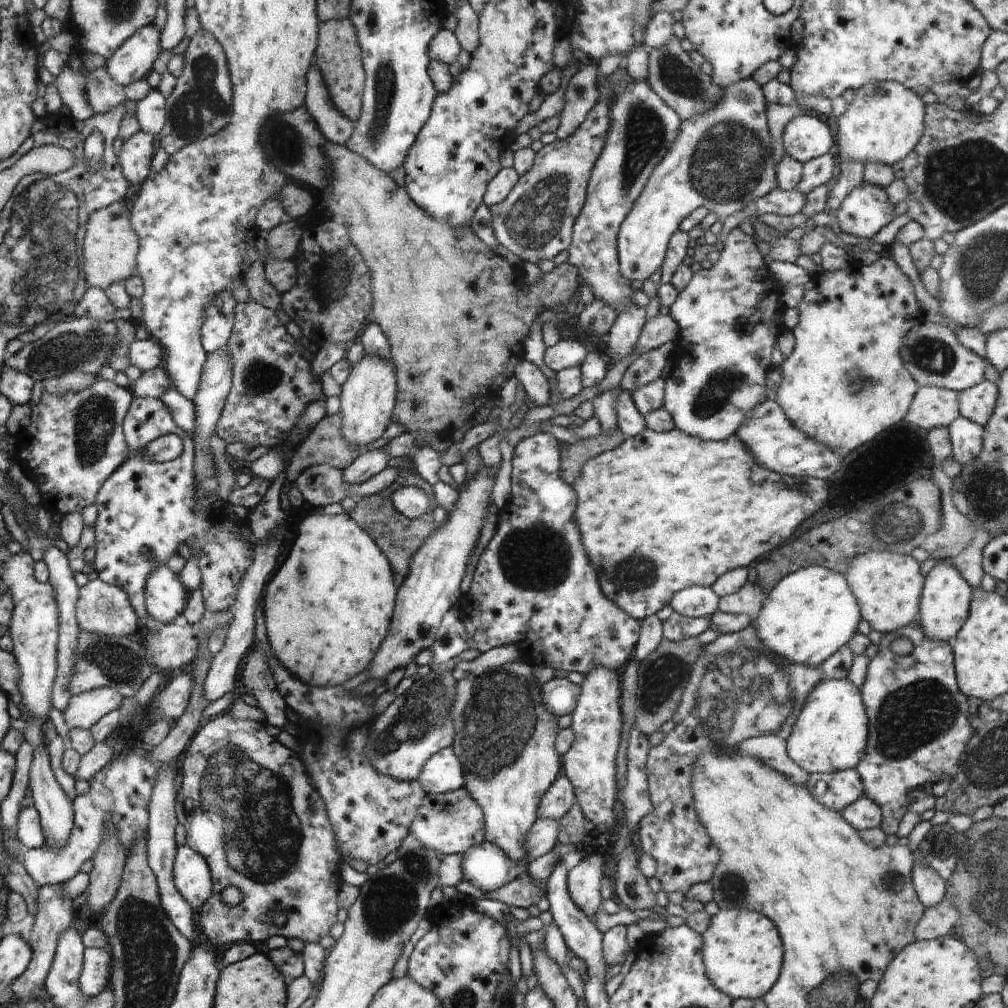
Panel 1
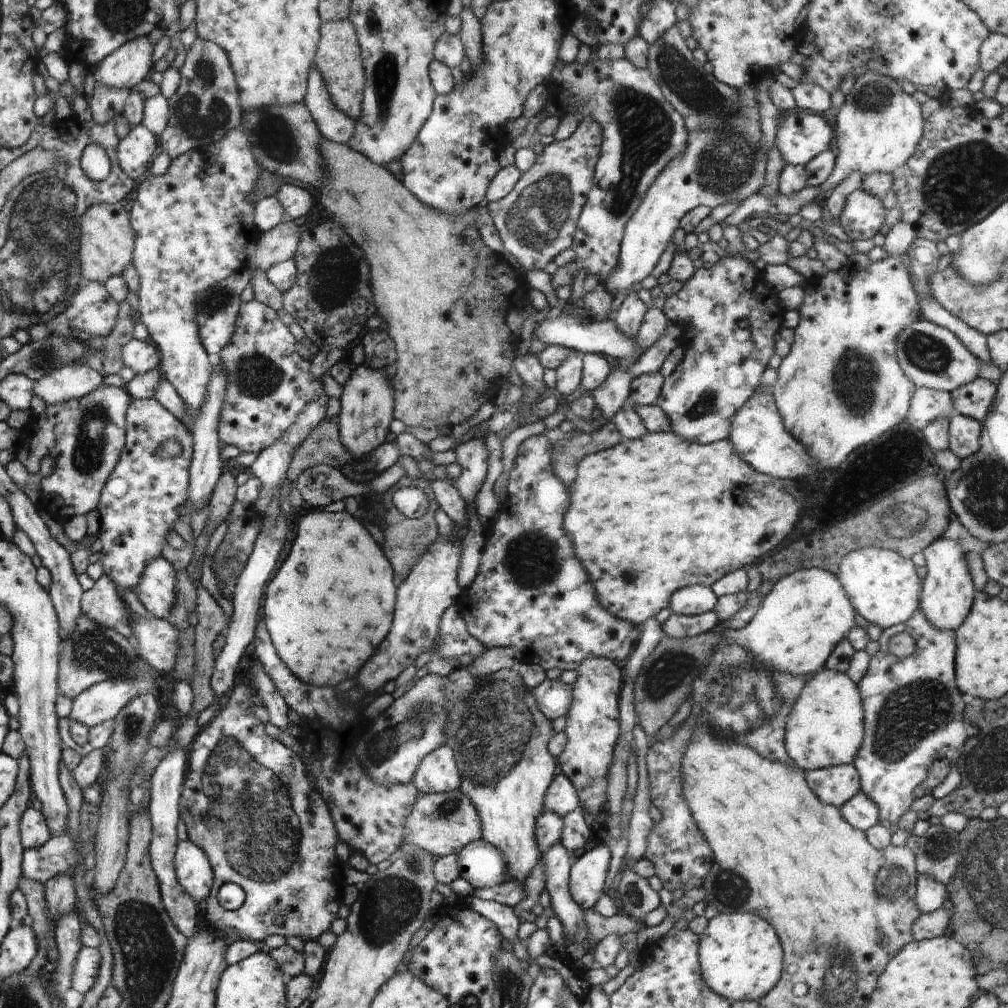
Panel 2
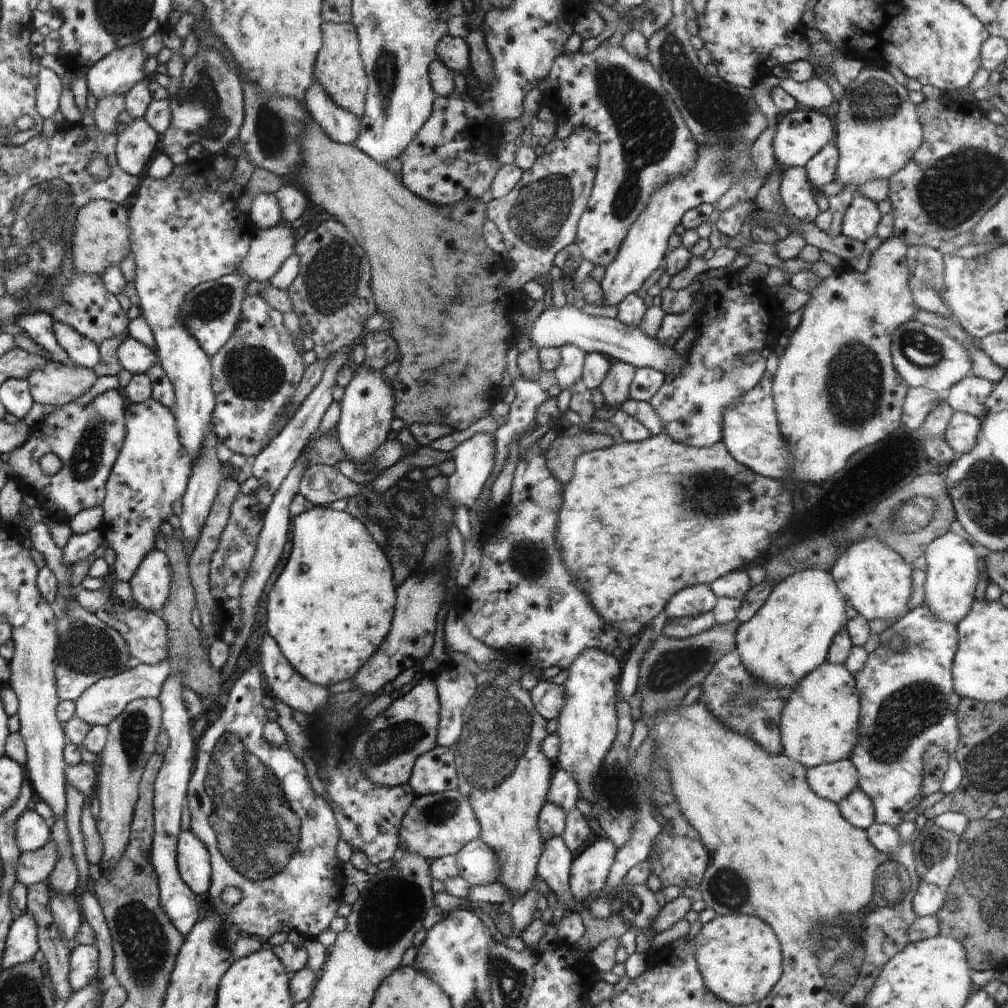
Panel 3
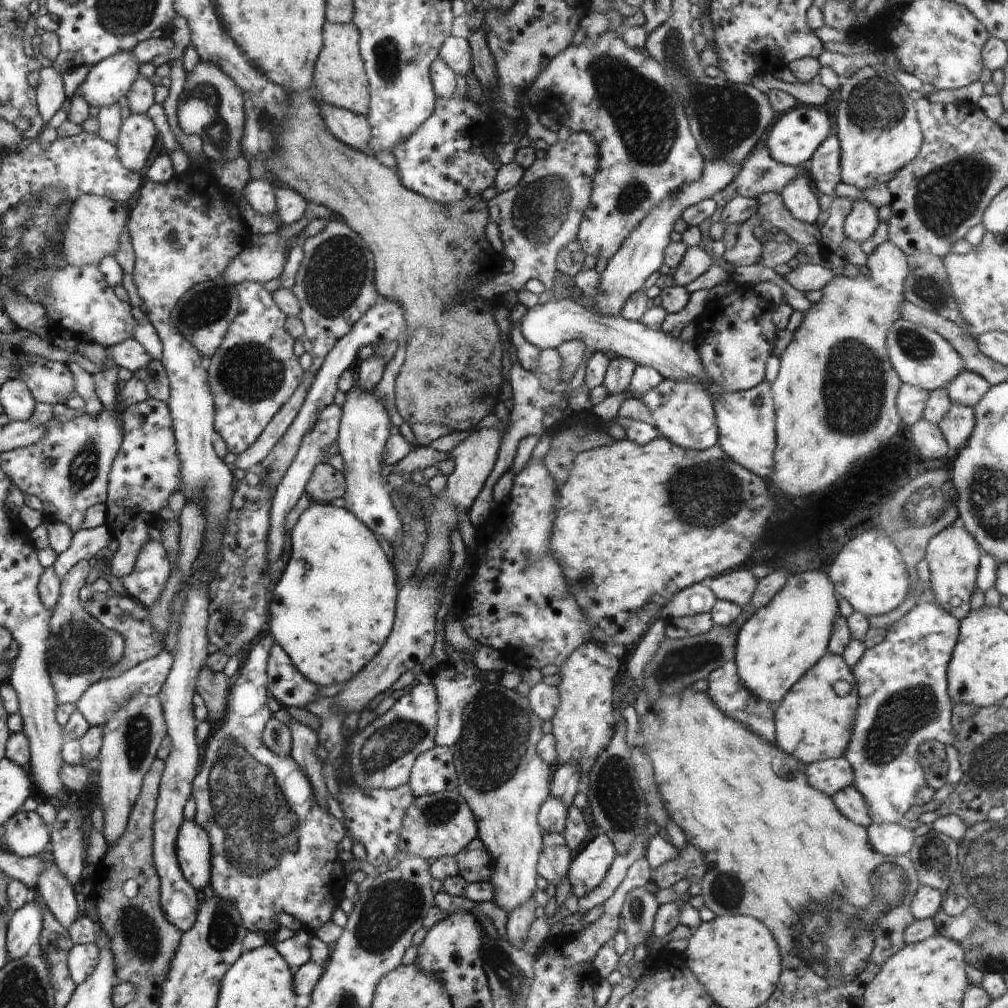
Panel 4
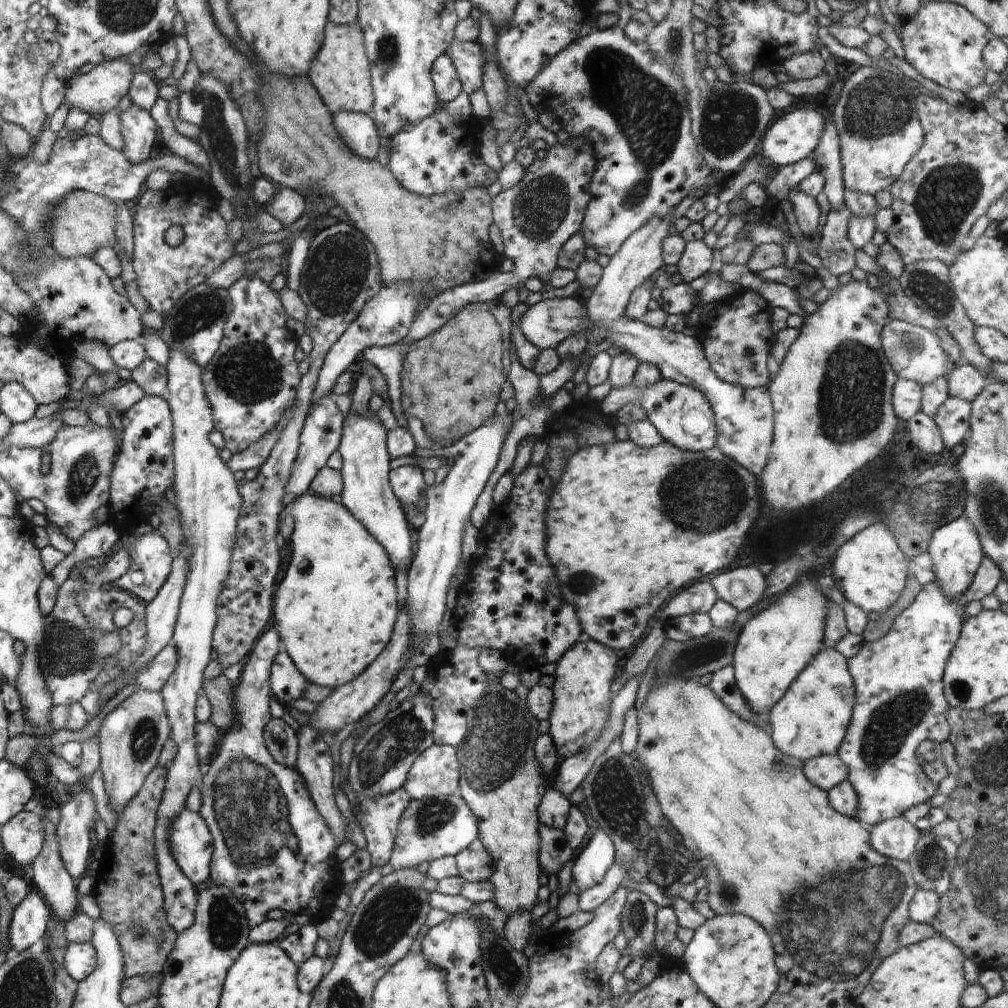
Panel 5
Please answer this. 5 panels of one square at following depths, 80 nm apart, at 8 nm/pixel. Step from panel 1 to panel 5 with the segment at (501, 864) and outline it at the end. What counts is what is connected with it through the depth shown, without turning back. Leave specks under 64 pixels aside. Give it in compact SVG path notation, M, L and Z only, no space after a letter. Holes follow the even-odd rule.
M477 838L455 856L459 875L466 881L488 881L493 873L493 858Z

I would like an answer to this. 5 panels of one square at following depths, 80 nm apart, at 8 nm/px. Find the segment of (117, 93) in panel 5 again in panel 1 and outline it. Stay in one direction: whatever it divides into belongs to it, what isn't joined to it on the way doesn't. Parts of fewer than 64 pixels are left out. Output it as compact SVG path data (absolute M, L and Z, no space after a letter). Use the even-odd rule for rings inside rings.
M146 25L146 30L137 31L138 34L134 33L134 38L130 38L126 46L121 46L104 66L107 73L123 87L132 80L138 82L140 78L144 79L160 54L160 30Z

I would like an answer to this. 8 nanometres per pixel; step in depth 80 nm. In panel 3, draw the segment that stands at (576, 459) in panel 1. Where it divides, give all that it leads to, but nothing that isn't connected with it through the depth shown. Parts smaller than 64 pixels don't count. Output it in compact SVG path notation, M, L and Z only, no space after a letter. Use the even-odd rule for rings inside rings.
M581 431L580 434L569 438L560 433L545 452L547 467L562 484L566 485L573 477L576 459L581 454L610 448L620 442L621 438L614 440L608 433L590 434Z

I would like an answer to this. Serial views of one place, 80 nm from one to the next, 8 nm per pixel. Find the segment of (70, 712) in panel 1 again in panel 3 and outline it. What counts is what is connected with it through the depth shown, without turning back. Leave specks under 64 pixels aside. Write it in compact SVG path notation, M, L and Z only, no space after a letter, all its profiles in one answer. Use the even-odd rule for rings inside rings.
M162 661L153 665L137 662L134 667L128 668L116 676L101 678L100 681L89 687L75 704L75 716L82 718L90 727L107 725L117 717L129 702L141 698L156 698L161 693L162 685L170 675L169 661Z

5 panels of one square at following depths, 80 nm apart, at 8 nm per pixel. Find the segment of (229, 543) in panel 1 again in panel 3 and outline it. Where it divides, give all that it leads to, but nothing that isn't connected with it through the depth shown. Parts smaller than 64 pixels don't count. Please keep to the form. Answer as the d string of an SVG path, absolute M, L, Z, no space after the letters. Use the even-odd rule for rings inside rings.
M151 396L141 403L130 403L127 418L128 436L110 473L105 498L101 502L103 517L99 526L99 529L112 528L112 546L109 551L112 552L109 554L111 571L114 578L122 582L130 582L145 560L145 556L154 548L154 538L158 534L160 524L166 520L166 516L172 514L170 502L176 502L184 497L184 490L187 489L186 484L189 484L193 470L191 454L182 444L177 419L169 407L165 407Z

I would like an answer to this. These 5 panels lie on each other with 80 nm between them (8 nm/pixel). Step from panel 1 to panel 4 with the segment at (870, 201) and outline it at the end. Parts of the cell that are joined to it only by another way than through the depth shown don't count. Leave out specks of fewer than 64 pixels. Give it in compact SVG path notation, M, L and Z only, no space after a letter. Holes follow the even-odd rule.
M866 199L855 200L843 224L845 236L859 243L870 238L880 222L877 211Z

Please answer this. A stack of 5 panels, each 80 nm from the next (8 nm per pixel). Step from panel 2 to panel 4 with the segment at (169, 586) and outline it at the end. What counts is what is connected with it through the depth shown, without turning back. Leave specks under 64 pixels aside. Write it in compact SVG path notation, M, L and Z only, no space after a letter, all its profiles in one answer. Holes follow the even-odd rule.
M151 539L142 547L133 572L122 580L126 594L147 609L157 605L172 576L172 565L164 544Z

